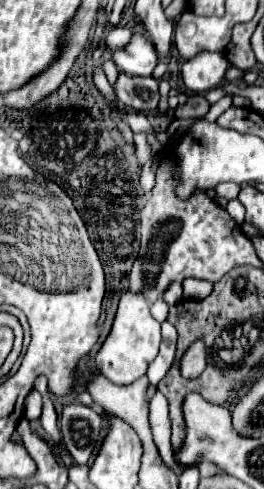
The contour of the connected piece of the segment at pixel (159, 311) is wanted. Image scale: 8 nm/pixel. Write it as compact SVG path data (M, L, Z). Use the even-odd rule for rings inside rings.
M159 298L159 300L157 300L157 304L153 304L153 306L151 306L151 314L153 314L153 318L155 318L157 322L165 322L167 312L169 312L169 306L165 304L165 300L163 300L163 298Z

